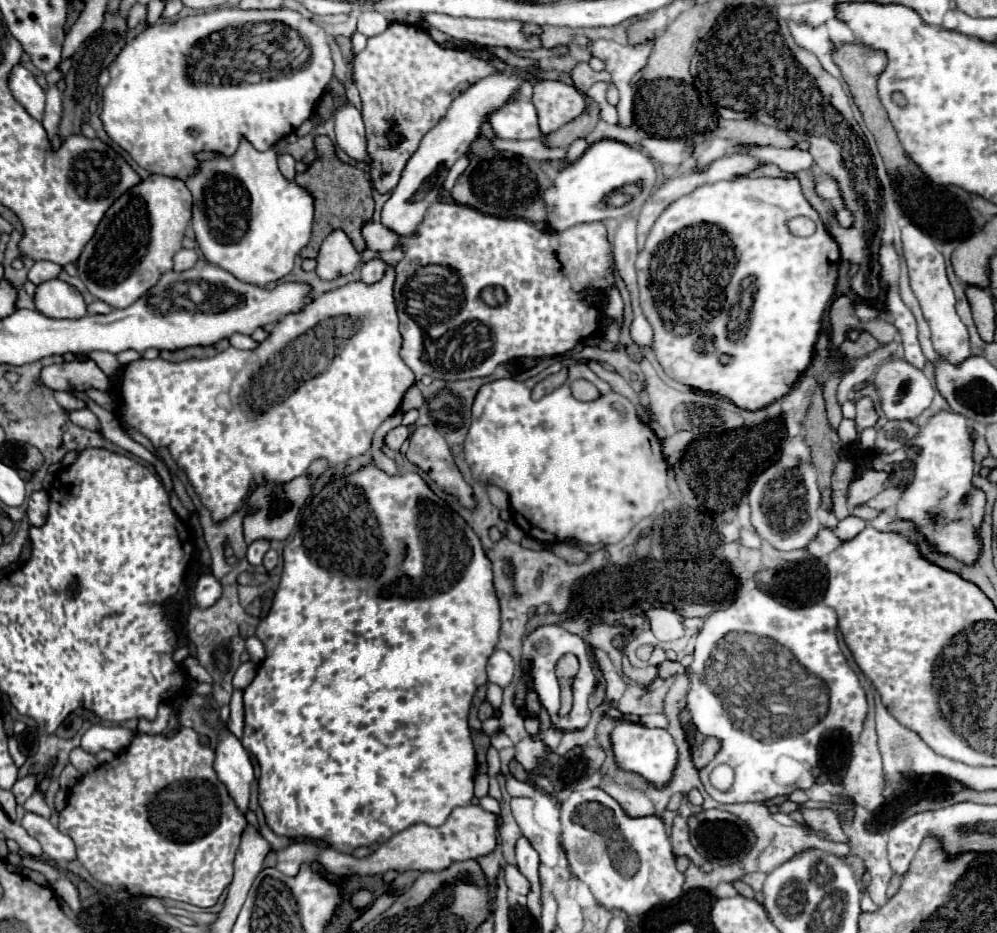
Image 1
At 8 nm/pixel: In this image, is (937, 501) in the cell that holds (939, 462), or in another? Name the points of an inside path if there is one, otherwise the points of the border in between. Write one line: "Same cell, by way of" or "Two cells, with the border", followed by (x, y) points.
Same cell, by way of (932, 482)

